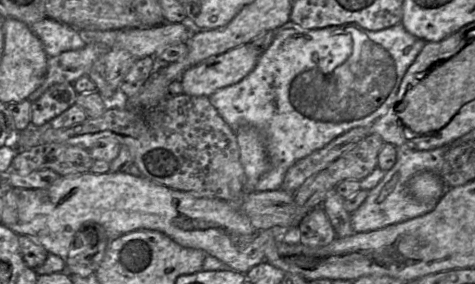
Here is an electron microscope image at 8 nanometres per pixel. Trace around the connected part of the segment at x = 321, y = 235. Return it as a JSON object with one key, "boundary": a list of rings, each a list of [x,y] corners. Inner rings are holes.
{"boundary":[[[323,206],[311,210],[299,223],[300,244],[320,247],[336,239],[336,232]]]}

